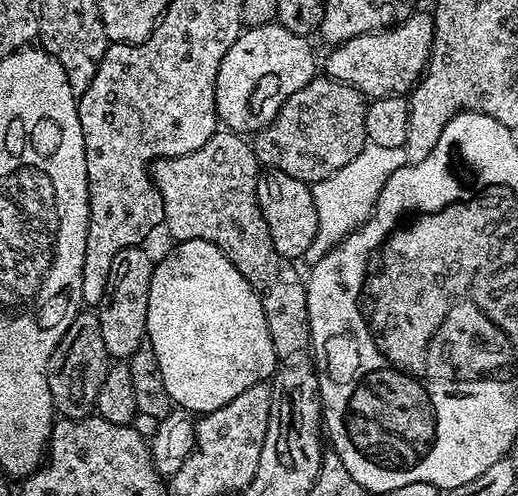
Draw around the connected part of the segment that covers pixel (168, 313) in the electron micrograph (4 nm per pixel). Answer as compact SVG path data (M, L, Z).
M197 238L176 242L173 247L152 267L146 342L154 348L154 356L158 356L162 384L166 384L166 392L170 392L173 403L179 409L203 416L230 404L230 400L242 396L246 388L268 382L278 369L278 359L270 340L270 328L266 328L262 304L254 288L250 288L242 272L230 264L228 257L214 244Z

